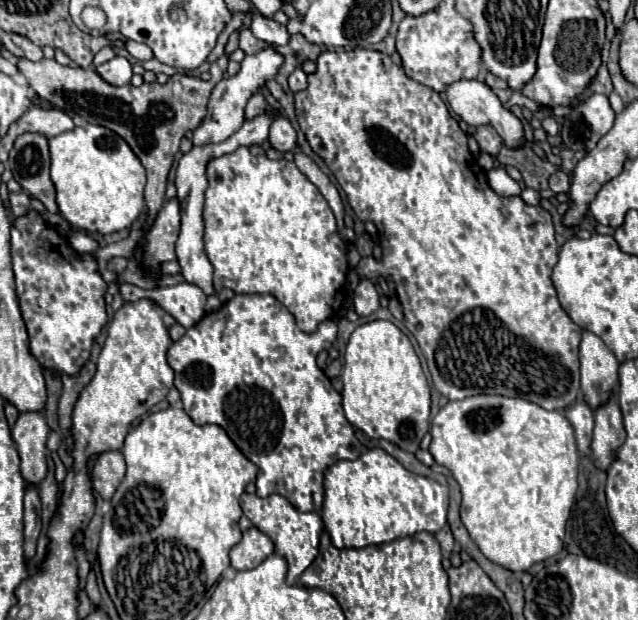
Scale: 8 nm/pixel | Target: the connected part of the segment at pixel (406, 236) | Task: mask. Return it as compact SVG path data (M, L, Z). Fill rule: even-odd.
M355 48L351 52L323 52L317 60L317 72L309 74L309 86L303 92L295 94L295 114L301 130L307 136L313 152L319 154L327 166L331 168L333 176L337 178L339 186L345 190L347 200L353 212L361 220L373 220L379 230L379 240L383 248L383 258L361 258L355 272L361 278L375 280L378 277L391 278L395 283L397 298L403 306L405 326L419 342L419 348L427 360L433 386L449 400L461 400L465 396L475 394L501 394L511 398L525 398L543 406L545 410L565 410L569 408L579 396L579 344L581 344L581 328L571 322L567 312L561 308L557 300L557 292L551 284L551 270L557 264L559 246L555 242L555 228L551 214L541 206L529 206L519 196L503 198L495 194L489 184L485 170L475 164L473 154L467 148L467 134L459 128L457 120L449 116L449 110L441 96L427 86L411 80L401 68L393 64L393 60L369 48Z

